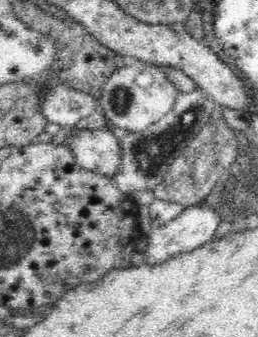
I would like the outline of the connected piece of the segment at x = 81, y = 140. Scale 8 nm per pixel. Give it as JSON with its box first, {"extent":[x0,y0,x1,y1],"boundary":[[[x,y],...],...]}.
{"extent":[61,126,119,177],"boundary":[[[64,126],[61,131],[69,136],[65,144],[72,151],[77,165],[107,177],[113,177],[119,171],[119,132],[106,127],[73,132],[72,126]]]}

